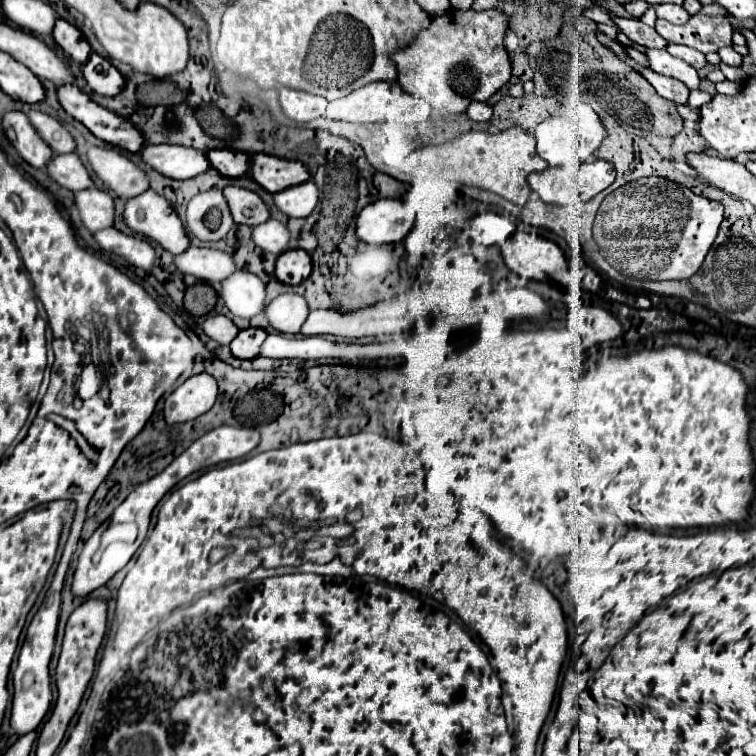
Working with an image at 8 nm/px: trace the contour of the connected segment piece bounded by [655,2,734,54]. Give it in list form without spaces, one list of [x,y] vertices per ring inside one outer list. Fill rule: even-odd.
[[[717,2],[703,6],[697,14],[689,18],[687,24],[671,24],[657,20],[655,30],[669,44],[685,44],[703,54],[717,52],[721,46],[732,45],[734,29],[729,21],[730,14]]]

